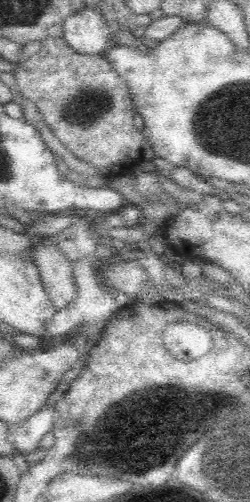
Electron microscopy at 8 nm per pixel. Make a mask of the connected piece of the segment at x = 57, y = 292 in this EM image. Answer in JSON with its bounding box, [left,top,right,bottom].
[33,240,77,312]

